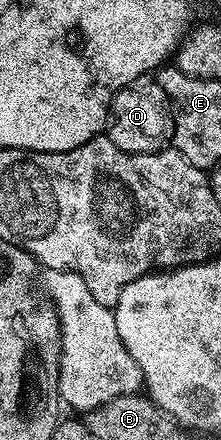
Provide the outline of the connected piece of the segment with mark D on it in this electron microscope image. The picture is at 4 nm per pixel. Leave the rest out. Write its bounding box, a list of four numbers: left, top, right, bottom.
[105,78,175,155]

